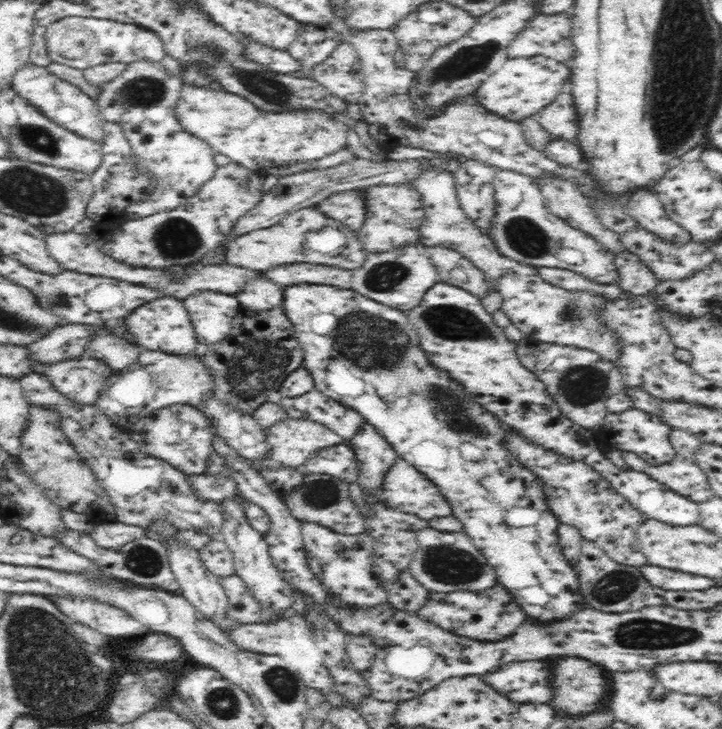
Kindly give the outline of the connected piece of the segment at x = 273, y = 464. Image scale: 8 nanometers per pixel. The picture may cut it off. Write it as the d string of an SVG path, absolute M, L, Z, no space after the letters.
M286 418L279 420L278 424L292 424L292 428L282 432L272 428L272 432L276 434L268 436L270 445L268 469L261 469L259 473L262 470L278 470L278 468L301 468L308 462L308 458L319 450L344 442L338 434L334 434L320 423Z

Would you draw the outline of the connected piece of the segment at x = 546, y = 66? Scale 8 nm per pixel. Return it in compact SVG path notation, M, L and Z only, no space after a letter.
M542 55L509 57L496 72L482 81L475 94L478 103L488 111L518 123L523 118L536 117L545 106L567 90L570 78L571 70L566 63L556 62L552 58L544 58Z

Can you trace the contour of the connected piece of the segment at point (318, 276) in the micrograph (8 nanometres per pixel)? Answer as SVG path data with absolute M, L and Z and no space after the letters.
M288 264L276 266L268 270L266 276L272 282L292 286L292 284L328 284L352 288L352 272L334 266L318 266L318 264Z

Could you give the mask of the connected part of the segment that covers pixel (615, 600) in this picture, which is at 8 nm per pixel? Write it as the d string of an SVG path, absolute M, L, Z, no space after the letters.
M584 540L580 562L576 564L576 568L578 568L578 576L580 576L580 592L586 600L586 604L596 610L602 610L602 612L628 612L628 610L640 610L644 606L658 606L658 604L682 608L684 604L690 602L690 598L684 598L684 592L654 588L648 580L642 578L638 568L614 562L614 559L604 553L604 550L595 542Z

